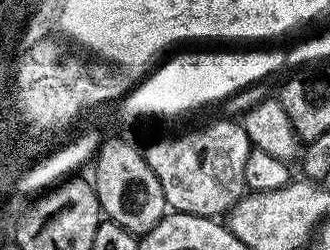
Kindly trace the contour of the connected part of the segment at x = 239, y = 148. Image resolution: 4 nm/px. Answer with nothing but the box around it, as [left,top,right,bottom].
[144,120,251,219]

